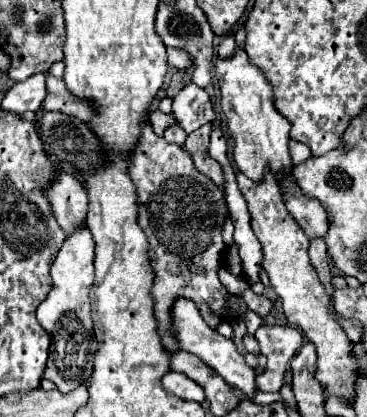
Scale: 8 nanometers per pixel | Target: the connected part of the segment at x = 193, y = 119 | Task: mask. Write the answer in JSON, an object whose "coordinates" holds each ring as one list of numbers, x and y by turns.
{"coordinates":[[194,82,186,84,174,98,172,98,174,118,184,132,194,132,200,126,212,122,216,118,212,110,212,102,206,90,198,88]]}

